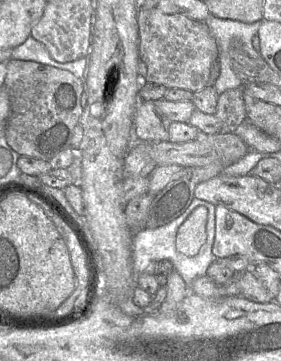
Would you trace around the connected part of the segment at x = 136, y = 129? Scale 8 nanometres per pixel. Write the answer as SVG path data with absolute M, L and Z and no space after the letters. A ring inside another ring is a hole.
M139 101L133 119L133 136L143 142L169 141L171 122L164 117L154 101Z

